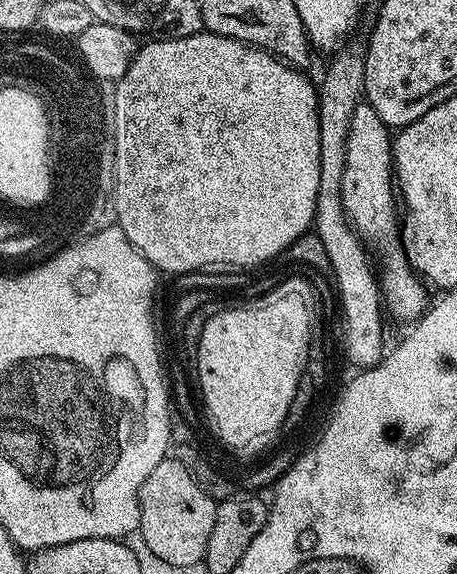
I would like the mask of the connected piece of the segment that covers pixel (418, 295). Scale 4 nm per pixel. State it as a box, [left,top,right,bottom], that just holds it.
[342,102,428,322]

